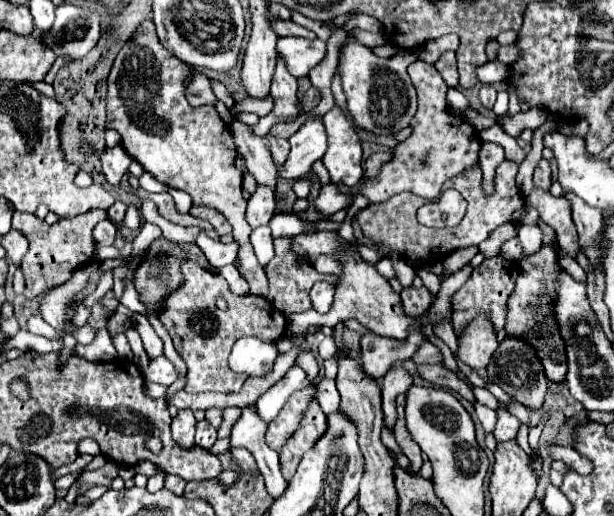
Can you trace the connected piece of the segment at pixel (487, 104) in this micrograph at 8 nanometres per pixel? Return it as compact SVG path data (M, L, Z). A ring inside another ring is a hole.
M483 85L481 91L479 91L479 99L483 103L485 109L491 109L493 103L495 103L495 97L497 97L497 89L493 85Z

